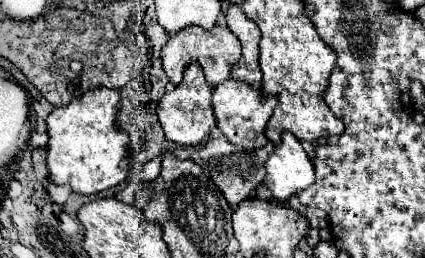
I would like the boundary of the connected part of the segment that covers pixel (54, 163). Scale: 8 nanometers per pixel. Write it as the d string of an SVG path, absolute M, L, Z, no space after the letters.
M97 88L73 100L65 108L55 108L47 118L47 168L53 184L67 184L77 194L97 194L117 186L127 178L121 162L127 154L127 132L117 130L119 90Z

